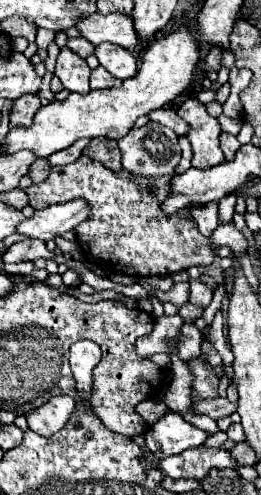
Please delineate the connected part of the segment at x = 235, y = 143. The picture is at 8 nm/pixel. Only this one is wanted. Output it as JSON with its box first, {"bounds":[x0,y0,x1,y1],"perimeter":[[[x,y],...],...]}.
{"bounds":[221,132,241,160],"perimeter":[[[227,132],[221,134],[221,150],[223,150],[223,154],[225,154],[227,160],[233,160],[235,152],[239,148],[241,148],[241,144],[239,144],[239,140],[233,134],[227,134]]]}

